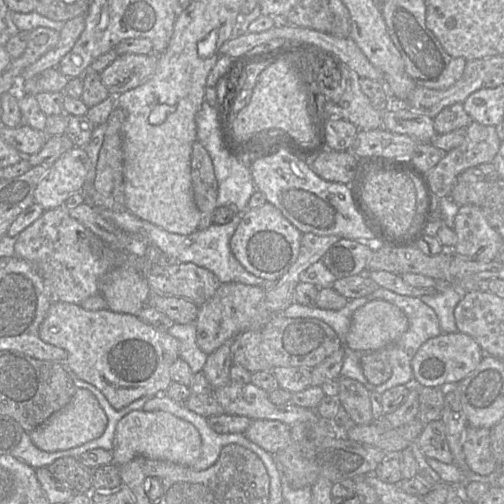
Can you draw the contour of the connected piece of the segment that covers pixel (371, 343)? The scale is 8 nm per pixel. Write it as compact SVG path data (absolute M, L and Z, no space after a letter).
M375 299L354 312L345 346L363 352L384 349L394 344L408 327L408 319L400 308Z

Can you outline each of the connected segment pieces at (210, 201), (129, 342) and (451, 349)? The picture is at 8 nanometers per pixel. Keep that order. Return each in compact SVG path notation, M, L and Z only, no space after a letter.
M198 140L192 146L191 180L194 200L201 214L197 230L206 230L213 223L217 208L218 183L211 157Z
M52 301L39 327L39 337L45 343L64 349L68 354L65 365L77 378L101 391L116 410L142 397L165 394L172 383L170 367L179 358L179 341L168 332L144 323L138 316L109 309L89 311L62 301Z
M457 331L441 333L427 340L412 359L412 370L416 386L451 387L471 374L484 357L481 346L469 335Z

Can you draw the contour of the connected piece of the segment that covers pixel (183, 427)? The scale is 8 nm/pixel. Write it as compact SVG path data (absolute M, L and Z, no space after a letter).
M136 410L122 417L117 423L112 464L121 466L136 457L144 457L190 467L199 459L201 446L200 433L191 423L168 412Z

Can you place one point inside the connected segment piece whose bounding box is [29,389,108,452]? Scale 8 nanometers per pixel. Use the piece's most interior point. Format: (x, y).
(82, 420)

